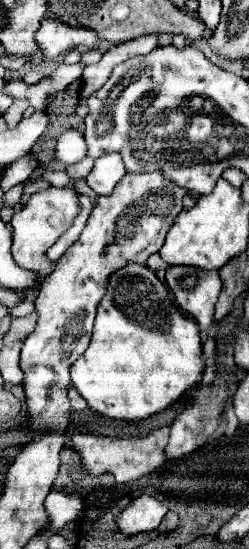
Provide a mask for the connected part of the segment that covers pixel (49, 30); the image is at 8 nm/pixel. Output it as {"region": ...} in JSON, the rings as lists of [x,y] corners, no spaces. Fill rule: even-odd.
{"region":[[[42,20],[34,40],[42,48],[42,56],[46,60],[54,60],[78,46],[94,48],[94,44],[98,42],[98,36],[94,36],[94,32],[86,28],[84,30],[70,28],[60,20]]]}

